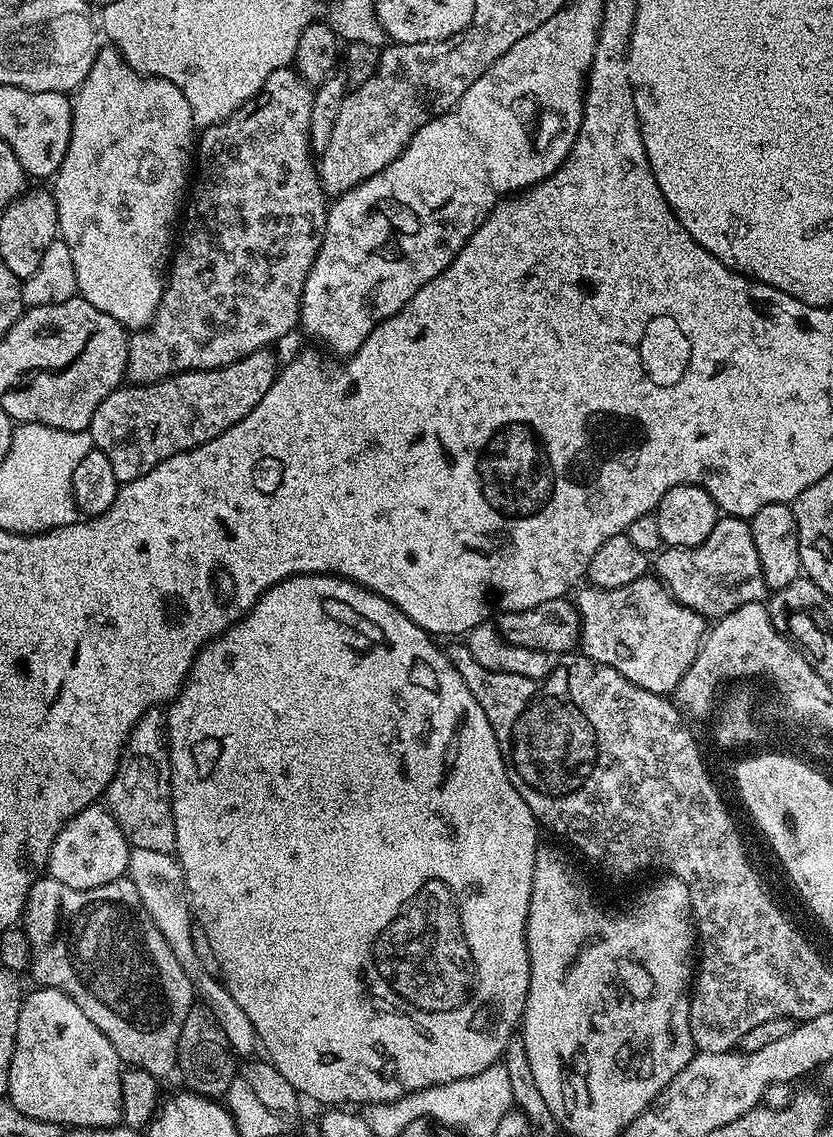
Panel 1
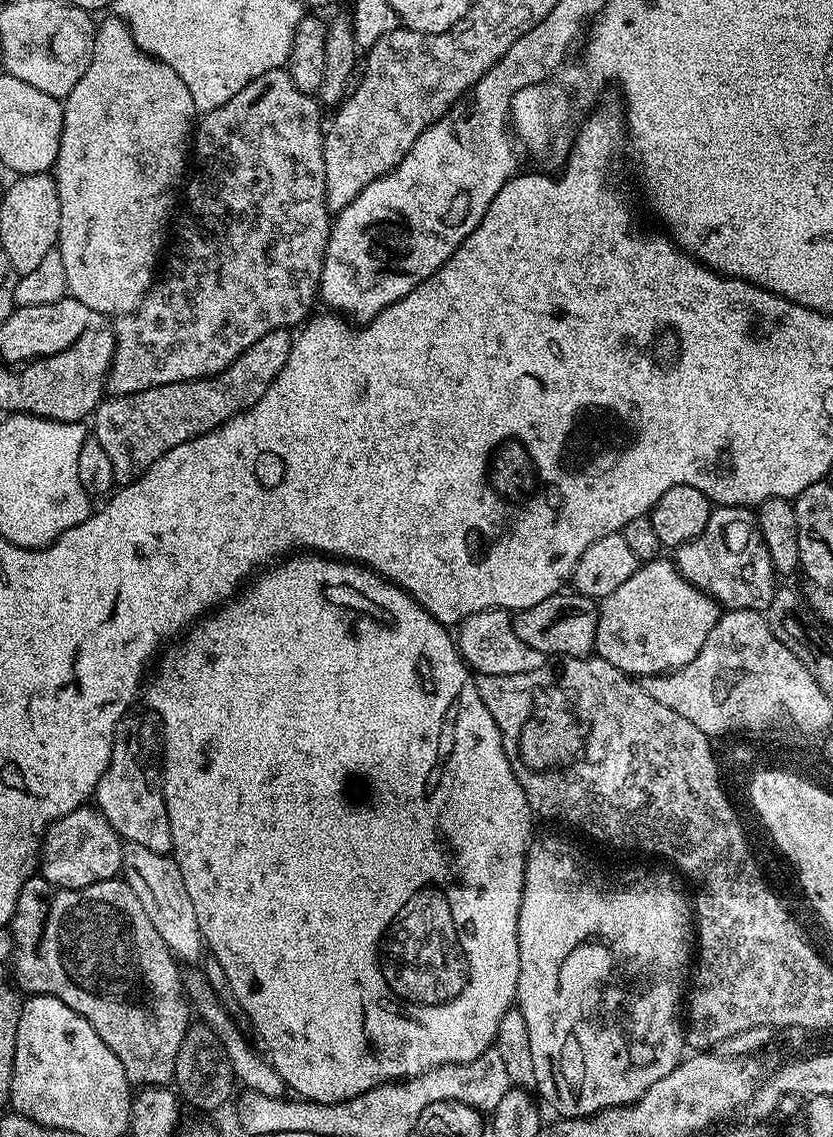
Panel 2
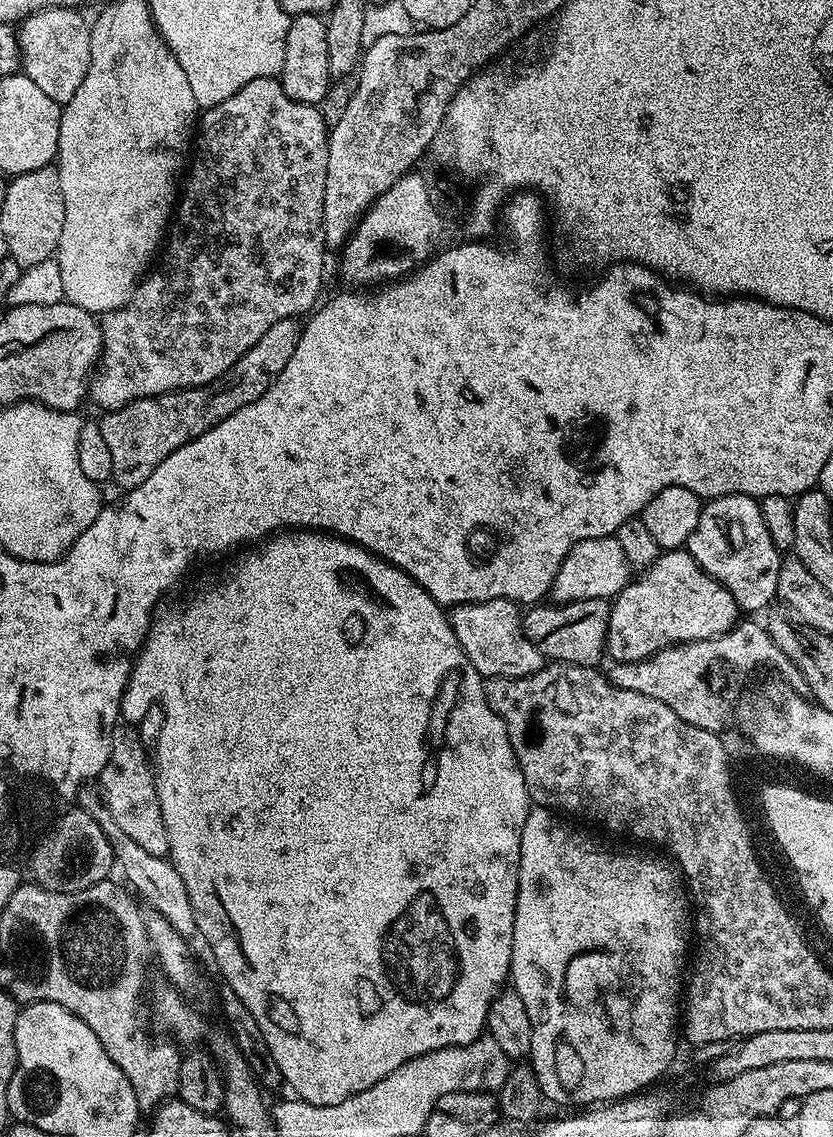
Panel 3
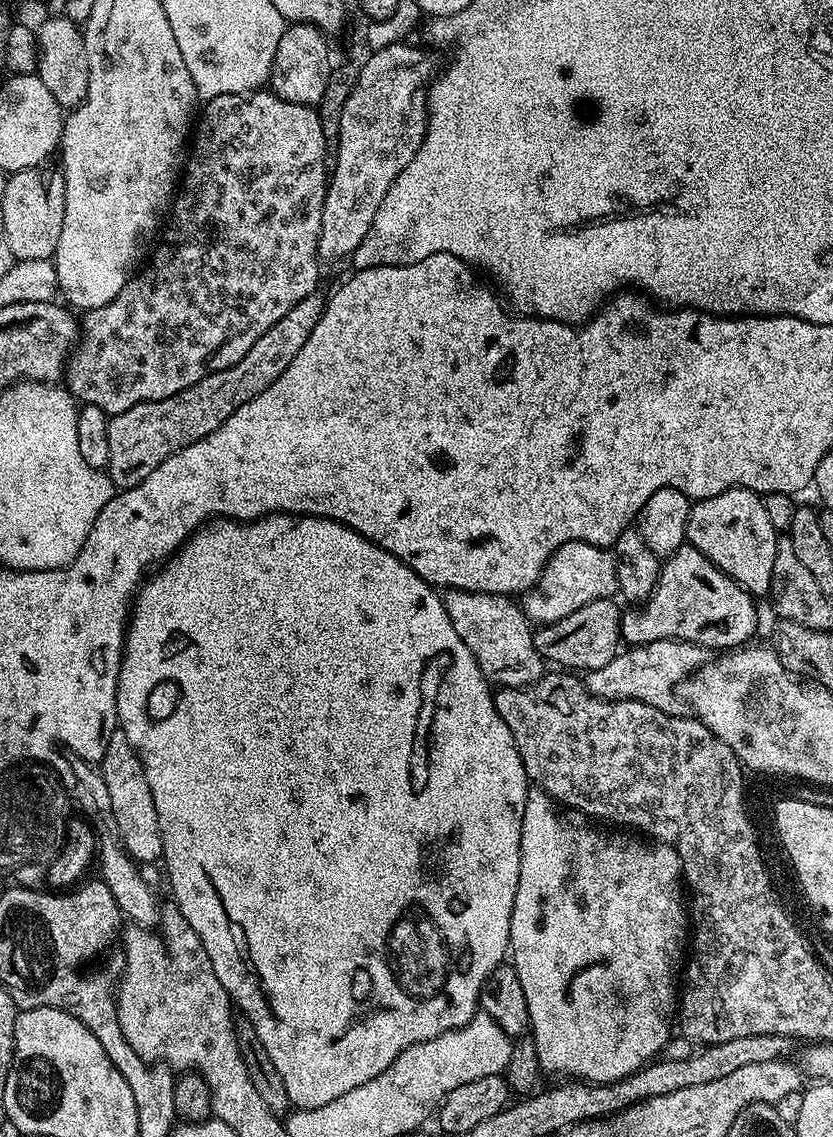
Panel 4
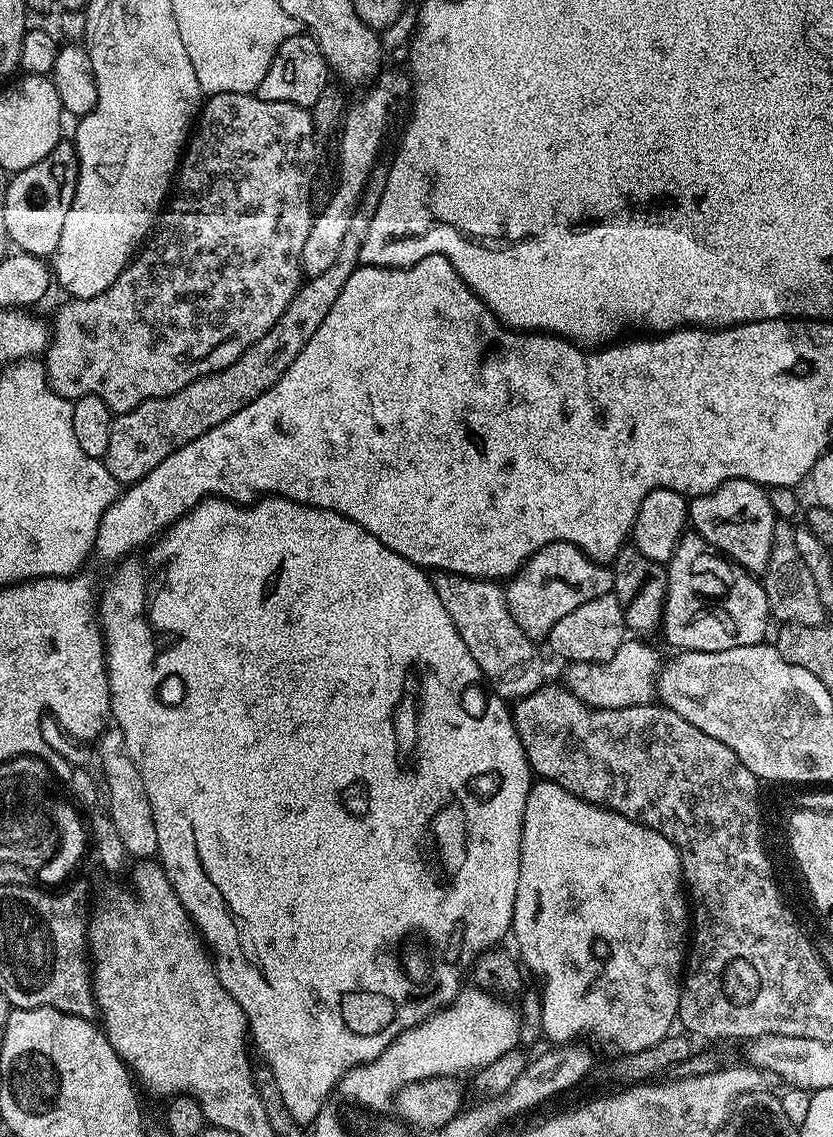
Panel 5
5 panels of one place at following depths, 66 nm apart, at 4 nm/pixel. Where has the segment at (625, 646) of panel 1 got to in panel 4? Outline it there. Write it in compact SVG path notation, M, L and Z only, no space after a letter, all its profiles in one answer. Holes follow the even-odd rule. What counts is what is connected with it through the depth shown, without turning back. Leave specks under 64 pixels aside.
M685 546L679 548L673 556L663 561L660 577L656 588L643 605L644 612L640 610L625 611L620 617L620 639L625 645L635 646L649 644L659 640L685 640L691 644L700 644L703 648L715 650L736 650L747 645L748 640L756 632L756 604L757 601L734 578L730 578L706 554L696 548Z

